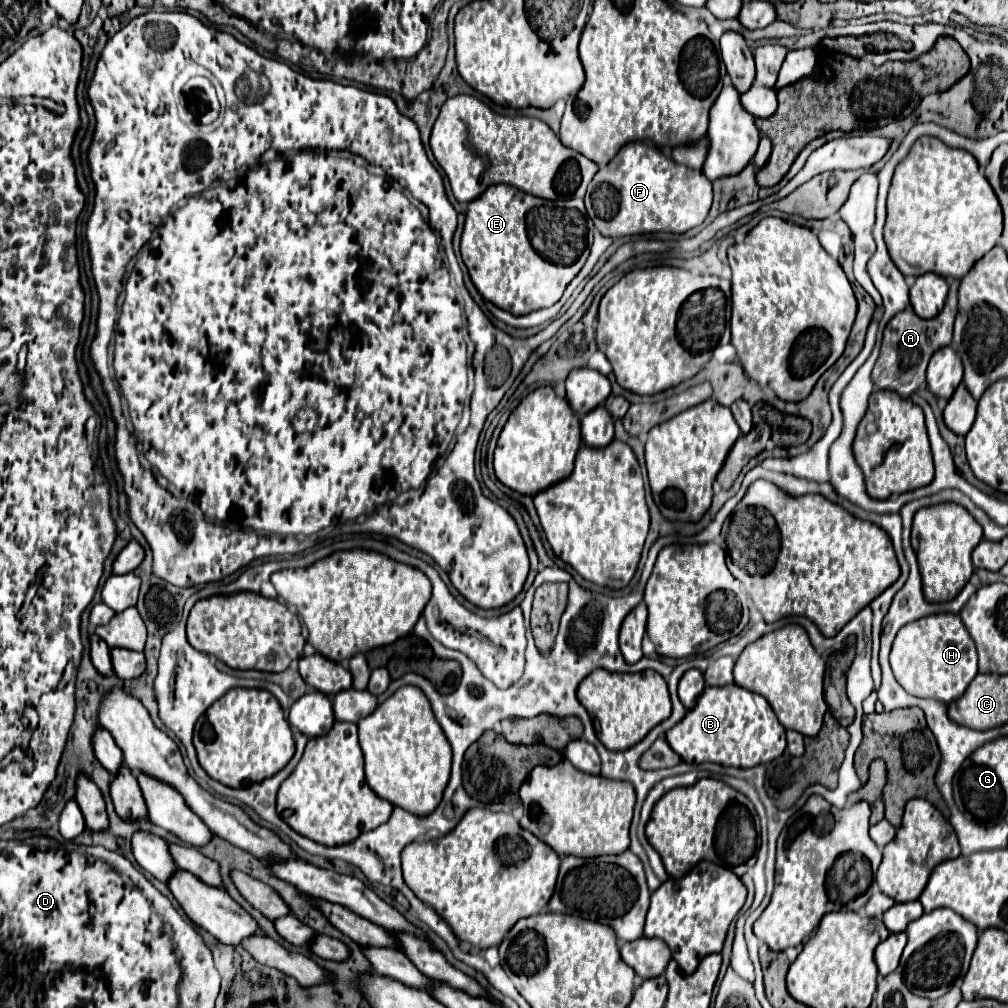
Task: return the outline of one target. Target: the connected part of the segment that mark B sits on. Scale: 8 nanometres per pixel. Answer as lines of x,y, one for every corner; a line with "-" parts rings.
737,684
711,688
707,686
693,710
667,732
669,746
683,762
701,764
717,762
723,766
753,768
767,764
785,752
785,728
777,720
771,704

